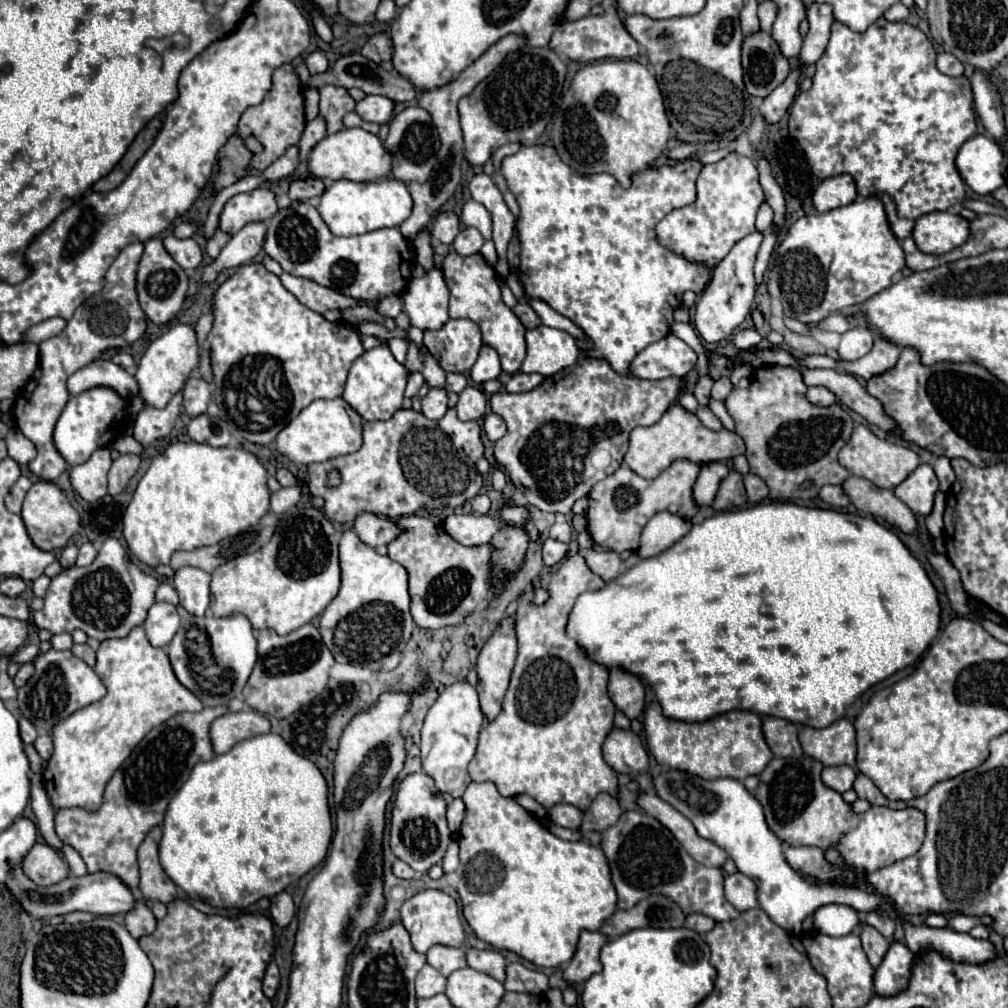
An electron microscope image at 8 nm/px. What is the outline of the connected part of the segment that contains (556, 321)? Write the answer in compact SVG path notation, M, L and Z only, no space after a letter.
M527 297L527 302L540 316L543 325L564 330L575 339L584 338L584 333L576 324L557 313L546 302L532 297Z

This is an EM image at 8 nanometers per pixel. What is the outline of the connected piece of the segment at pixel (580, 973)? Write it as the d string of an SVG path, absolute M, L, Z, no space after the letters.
M584 930L580 934L578 950L576 950L574 958L570 960L568 968L564 970L564 980L568 984L580 984L580 982L586 982L592 974L598 974L602 970L598 956L606 942L608 942L608 936L604 936L600 932Z

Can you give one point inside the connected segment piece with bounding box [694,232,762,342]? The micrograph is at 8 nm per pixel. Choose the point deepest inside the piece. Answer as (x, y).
(726, 301)

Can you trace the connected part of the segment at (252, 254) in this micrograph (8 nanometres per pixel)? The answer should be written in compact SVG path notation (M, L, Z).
M248 222L238 234L234 234L230 244L224 246L224 250L220 252L220 256L204 268L204 282L212 282L224 268L238 268L252 262L252 258L256 258L262 250L266 228L266 222Z

